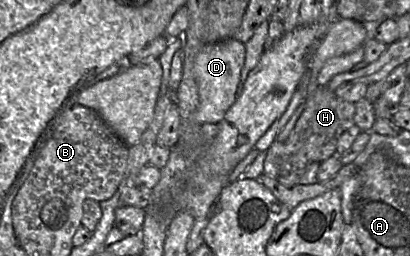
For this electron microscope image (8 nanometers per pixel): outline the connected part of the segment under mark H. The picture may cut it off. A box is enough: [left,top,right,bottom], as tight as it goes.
[264,86,355,186]

